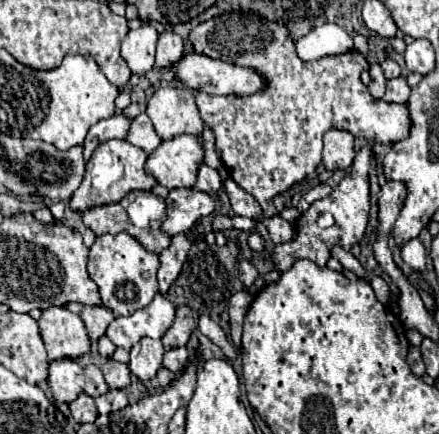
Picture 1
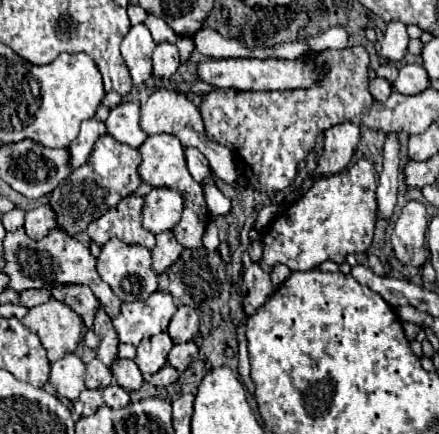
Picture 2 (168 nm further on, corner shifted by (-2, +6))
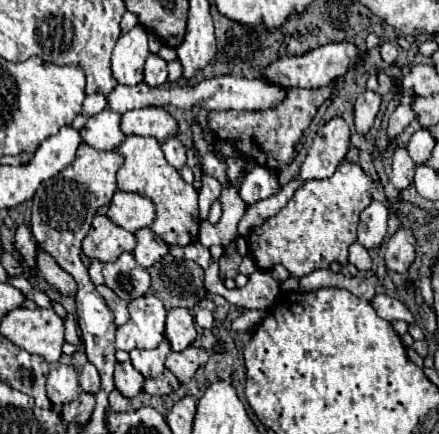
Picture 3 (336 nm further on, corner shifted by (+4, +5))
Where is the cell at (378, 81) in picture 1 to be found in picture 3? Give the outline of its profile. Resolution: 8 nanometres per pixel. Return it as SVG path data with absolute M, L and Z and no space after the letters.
M366 90L364 94L358 96L354 106L354 124L360 134L366 134L374 124L374 118L380 110L380 102L382 102L382 96L374 90Z

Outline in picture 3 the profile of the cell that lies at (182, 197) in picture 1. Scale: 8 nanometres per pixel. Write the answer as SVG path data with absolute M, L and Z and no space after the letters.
M116 192L108 216L124 230L138 232L140 228L150 228L154 224L156 206L148 196L134 192Z

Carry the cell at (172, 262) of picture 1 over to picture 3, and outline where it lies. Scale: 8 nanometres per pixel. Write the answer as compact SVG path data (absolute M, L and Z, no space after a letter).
M142 228L134 236L136 236L138 244L132 254L142 268L150 268L152 264L156 264L158 260L162 260L168 254L166 242L162 242L162 238L158 238L150 228Z

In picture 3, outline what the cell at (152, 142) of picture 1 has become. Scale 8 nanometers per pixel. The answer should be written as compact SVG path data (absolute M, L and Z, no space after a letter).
M102 110L96 116L90 116L86 126L80 130L82 140L98 150L116 150L124 142L124 134L120 130L120 114L112 110Z

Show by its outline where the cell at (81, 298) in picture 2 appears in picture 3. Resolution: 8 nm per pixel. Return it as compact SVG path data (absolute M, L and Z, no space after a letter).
M38 248L38 262L36 262L36 268L40 272L40 276L50 284L50 288L54 288L56 292L64 294L64 296L74 296L76 294L76 282L74 278L64 272L56 262L54 258L50 258L50 254L46 254L44 250Z

